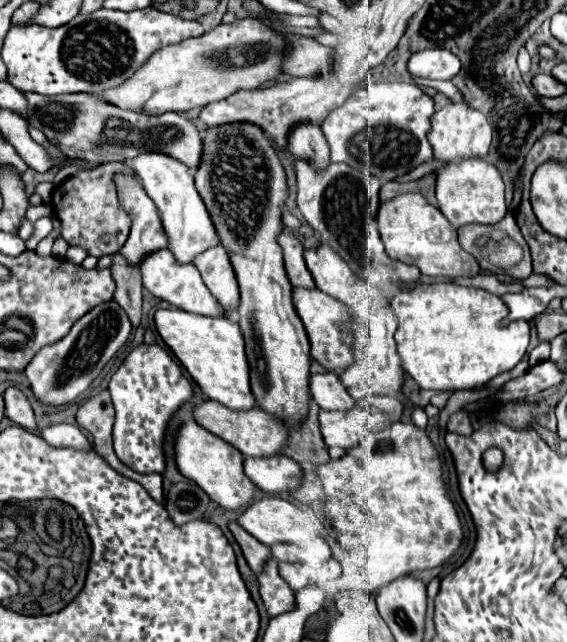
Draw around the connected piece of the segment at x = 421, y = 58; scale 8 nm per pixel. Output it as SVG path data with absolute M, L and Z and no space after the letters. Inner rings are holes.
M422 49L410 55L408 71L414 77L448 81L460 71L460 61L446 49Z

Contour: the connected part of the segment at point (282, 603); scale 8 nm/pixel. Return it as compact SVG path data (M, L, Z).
M270 557L264 569L258 573L258 591L260 591L260 597L264 601L264 607L270 619L280 613L296 609L294 591L278 575L278 563L274 561L274 557Z

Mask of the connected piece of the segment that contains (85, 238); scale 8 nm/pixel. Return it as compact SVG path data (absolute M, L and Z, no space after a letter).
M104 163L98 169L78 171L54 187L50 203L56 219L62 225L62 237L68 241L68 245L88 249L88 255L94 257L114 255L122 249L130 233L130 217L118 201L118 191L114 183L114 175L118 173L130 177L136 175L132 169L124 167L124 163Z

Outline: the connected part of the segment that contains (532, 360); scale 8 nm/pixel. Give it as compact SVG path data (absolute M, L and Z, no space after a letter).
M540 343L538 347L534 347L534 349L530 351L528 363L530 363L530 365L538 365L538 363L546 361L548 355L550 355L550 343Z

